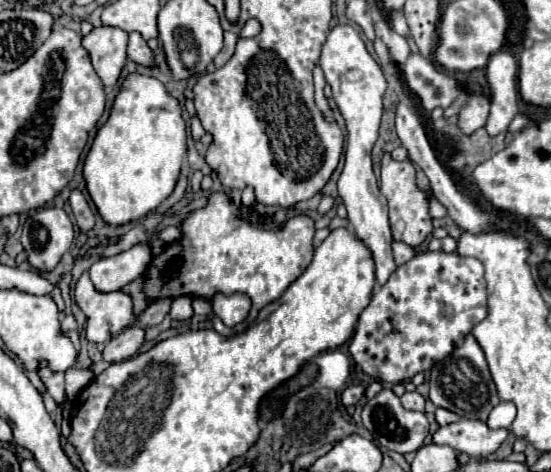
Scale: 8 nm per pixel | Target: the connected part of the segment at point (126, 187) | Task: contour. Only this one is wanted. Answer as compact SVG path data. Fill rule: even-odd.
M129 73L123 79L121 91L115 95L109 119L97 131L83 165L87 191L93 203L97 205L101 217L111 225L123 225L159 207L173 193L175 183L179 179L183 157L187 151L185 139L187 131L185 131L185 121L181 117L181 103L167 93L167 89L159 79L141 73Z

